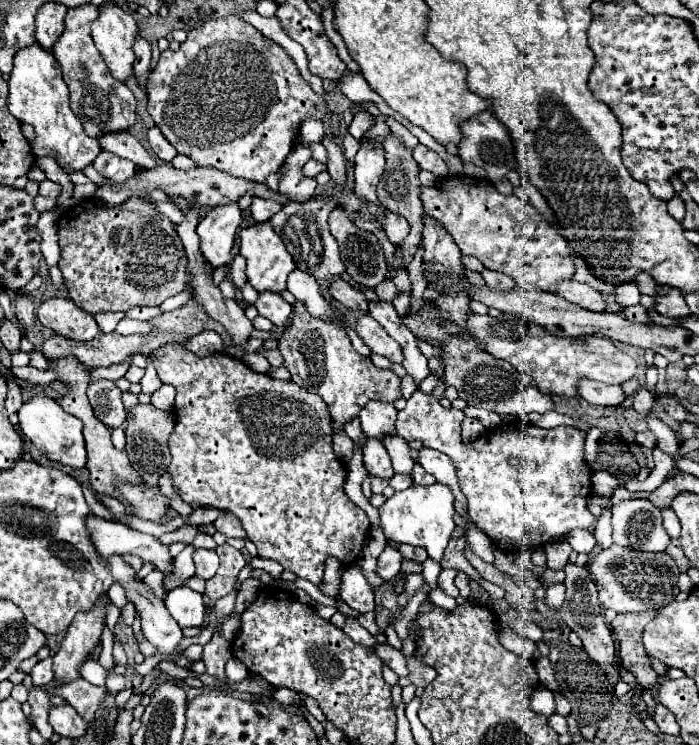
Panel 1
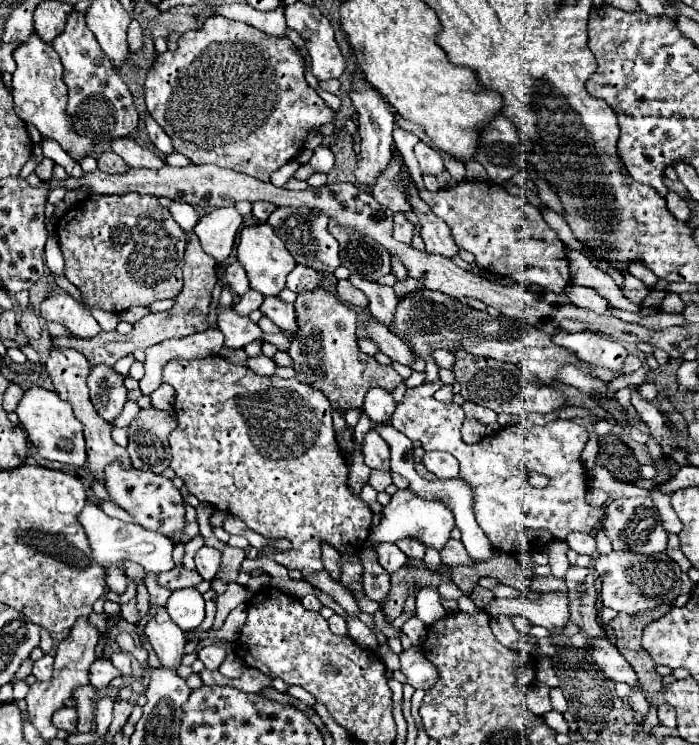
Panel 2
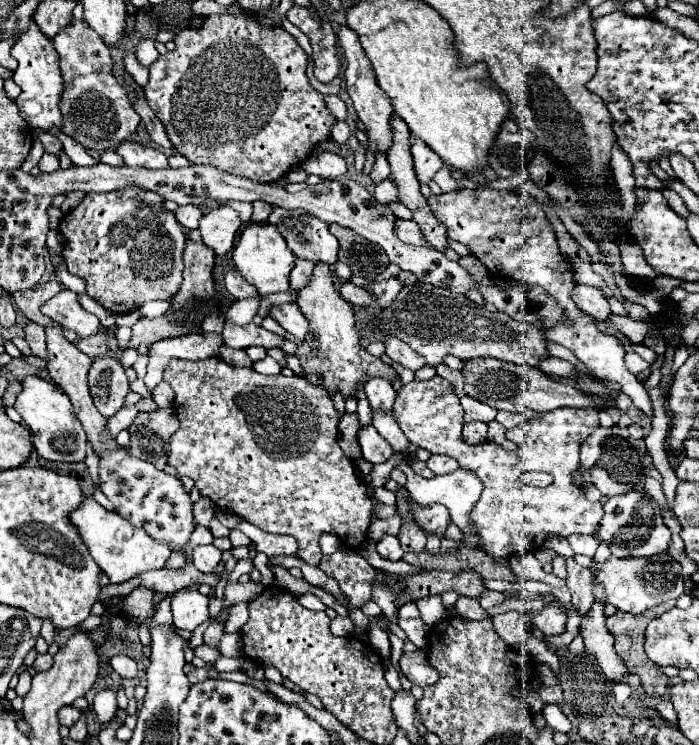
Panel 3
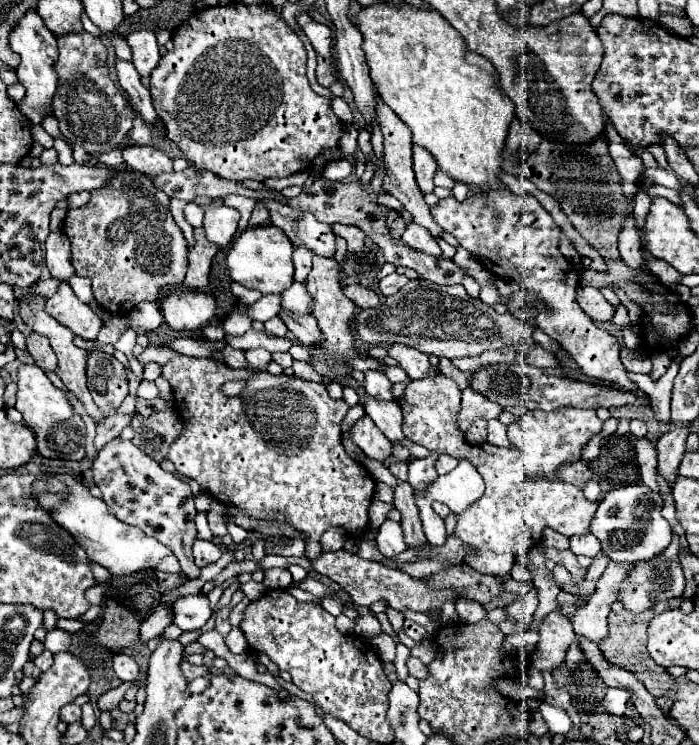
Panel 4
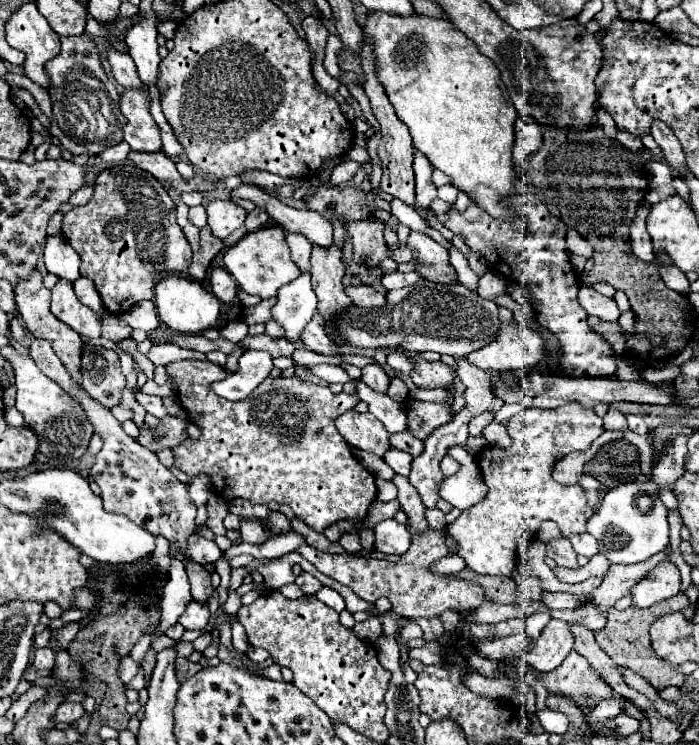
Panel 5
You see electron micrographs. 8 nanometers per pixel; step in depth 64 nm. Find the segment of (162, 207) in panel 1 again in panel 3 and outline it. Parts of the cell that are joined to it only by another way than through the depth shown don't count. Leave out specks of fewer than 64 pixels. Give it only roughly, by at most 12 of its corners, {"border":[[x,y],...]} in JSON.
{"border":[[180,206],[176,218],[182,226],[194,230],[202,218],[196,206]]}

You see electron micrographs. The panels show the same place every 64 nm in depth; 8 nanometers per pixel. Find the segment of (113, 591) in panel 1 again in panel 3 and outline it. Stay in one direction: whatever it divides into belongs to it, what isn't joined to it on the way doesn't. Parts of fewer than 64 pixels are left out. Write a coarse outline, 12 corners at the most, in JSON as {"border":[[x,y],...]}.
{"border":[[92,496],[70,522],[114,584],[164,568],[168,544]]}

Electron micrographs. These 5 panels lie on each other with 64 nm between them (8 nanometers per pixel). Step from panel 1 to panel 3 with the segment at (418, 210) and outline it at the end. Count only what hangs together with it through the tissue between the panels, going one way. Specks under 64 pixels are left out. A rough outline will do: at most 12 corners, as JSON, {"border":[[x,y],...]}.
{"border":[[384,180],[376,186],[374,198],[380,204],[398,200],[394,184]]}

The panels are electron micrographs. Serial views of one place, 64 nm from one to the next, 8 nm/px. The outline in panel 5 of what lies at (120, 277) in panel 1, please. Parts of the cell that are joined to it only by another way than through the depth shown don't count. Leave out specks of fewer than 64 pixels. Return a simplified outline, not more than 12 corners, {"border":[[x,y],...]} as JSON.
{"border":[[134,164],[102,170],[64,216],[106,310],[152,300],[190,244],[168,190]]}

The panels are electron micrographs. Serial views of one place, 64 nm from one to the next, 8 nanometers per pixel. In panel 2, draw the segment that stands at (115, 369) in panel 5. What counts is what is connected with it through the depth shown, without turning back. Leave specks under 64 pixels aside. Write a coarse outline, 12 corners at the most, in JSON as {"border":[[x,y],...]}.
{"border":[[96,364],[88,388],[106,422],[128,400],[124,376],[110,364]]}

